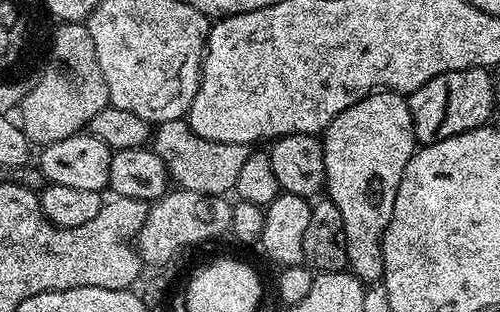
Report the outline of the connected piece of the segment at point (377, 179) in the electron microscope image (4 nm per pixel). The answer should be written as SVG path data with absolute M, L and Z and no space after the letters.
M377 91L358 103L346 107L322 134L326 155L326 197L338 207L342 223L346 223L347 272L365 283L376 283L384 275L384 232L394 211L394 199L398 195L398 183L402 183L402 171L410 163L418 148L416 132L412 126L412 112L405 94Z

